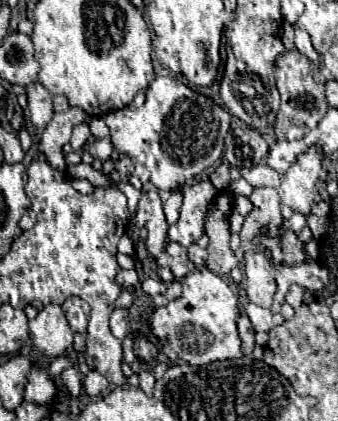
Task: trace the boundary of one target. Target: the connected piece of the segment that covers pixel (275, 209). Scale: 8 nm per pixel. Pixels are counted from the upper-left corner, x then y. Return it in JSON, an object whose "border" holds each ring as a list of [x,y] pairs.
{"border":[[[269,186],[255,188],[251,194],[251,202],[253,202],[253,210],[243,222],[243,228],[239,234],[241,240],[253,240],[261,232],[261,228],[267,228],[271,236],[281,238],[281,228],[285,220],[281,216],[281,204],[279,204],[277,190]]]}

